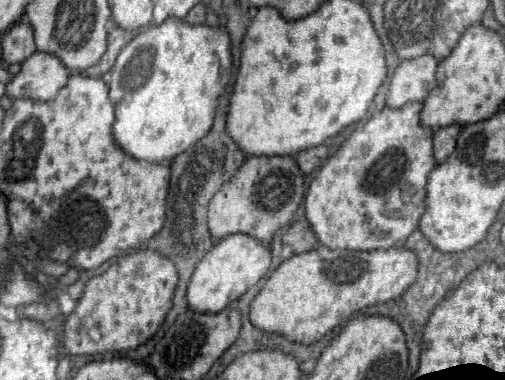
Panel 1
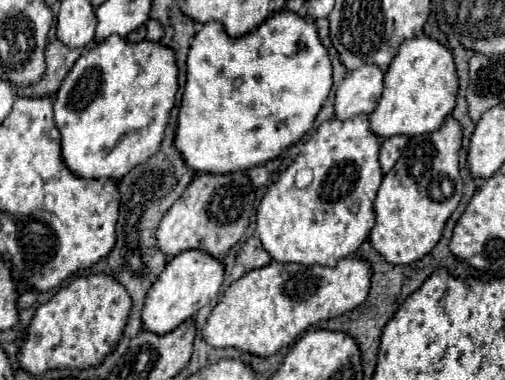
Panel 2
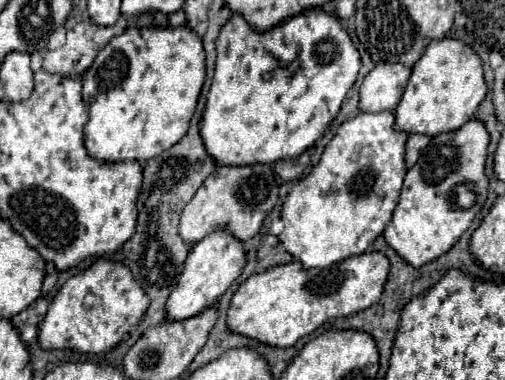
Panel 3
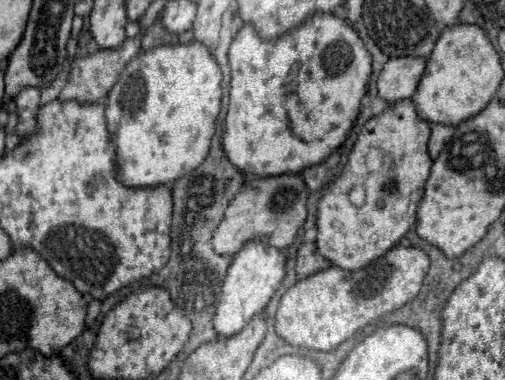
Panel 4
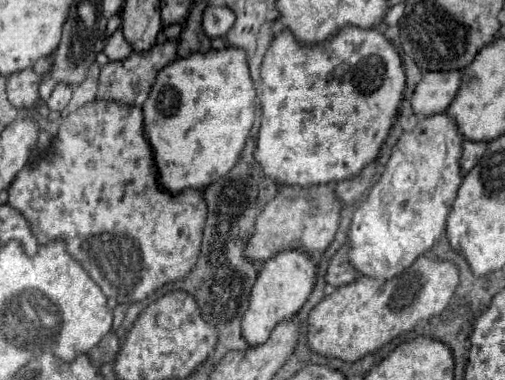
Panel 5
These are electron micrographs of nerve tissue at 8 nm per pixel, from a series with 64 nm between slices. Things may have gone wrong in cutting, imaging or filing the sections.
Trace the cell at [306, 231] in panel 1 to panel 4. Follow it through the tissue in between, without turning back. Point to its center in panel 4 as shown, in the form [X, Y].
[309, 262]

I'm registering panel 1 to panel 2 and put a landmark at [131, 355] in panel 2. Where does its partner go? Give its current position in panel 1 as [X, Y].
[181, 332]

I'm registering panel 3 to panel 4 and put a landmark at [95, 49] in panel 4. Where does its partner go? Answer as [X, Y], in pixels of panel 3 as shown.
[87, 16]

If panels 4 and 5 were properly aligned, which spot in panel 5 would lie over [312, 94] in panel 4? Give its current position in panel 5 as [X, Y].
[343, 109]

